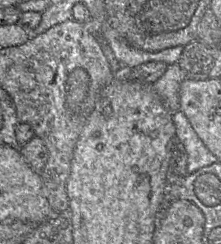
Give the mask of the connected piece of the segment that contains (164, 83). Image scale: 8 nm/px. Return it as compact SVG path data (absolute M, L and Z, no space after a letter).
M178 63L168 65L163 75L152 84L165 109L172 115L180 110L180 84L186 79L186 73Z

